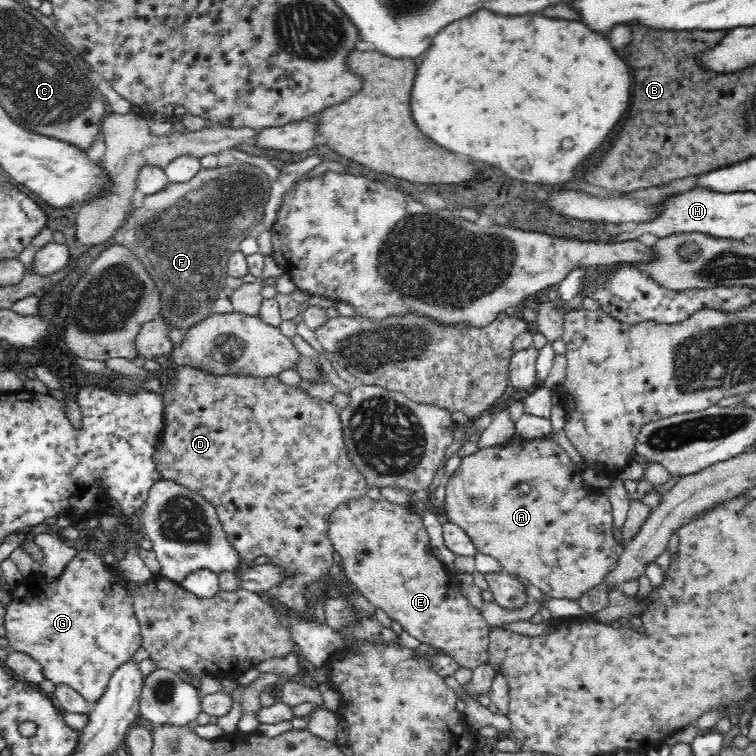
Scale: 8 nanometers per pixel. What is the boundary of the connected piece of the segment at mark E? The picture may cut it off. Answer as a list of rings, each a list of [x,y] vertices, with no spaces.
[[[368,497],[338,508],[332,516],[330,537],[335,551],[341,556],[342,574],[352,582],[357,592],[364,594],[374,606],[382,608],[391,619],[397,620],[410,636],[414,636],[422,644],[439,649],[455,658],[462,667],[469,669],[482,662],[489,662],[489,656],[486,655],[489,625],[468,599],[462,600],[462,595],[452,594],[454,588],[450,588],[448,584],[445,567],[431,554],[428,533],[418,515],[417,511],[407,510],[398,504],[391,504],[384,499],[371,501]]]

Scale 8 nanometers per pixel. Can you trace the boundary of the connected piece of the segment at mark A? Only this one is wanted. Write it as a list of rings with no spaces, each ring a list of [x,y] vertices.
[[[518,434],[512,436],[502,444],[480,447],[478,452],[461,458],[460,467],[448,480],[445,478],[441,486],[444,487],[444,501],[439,506],[439,512],[448,517],[448,521],[459,526],[474,543],[478,552],[489,554],[500,562],[506,573],[520,578],[540,588],[544,595],[554,598],[567,598],[577,600],[585,591],[600,585],[605,581],[612,568],[617,564],[618,551],[615,550],[613,528],[613,507],[610,498],[603,492],[584,484],[582,474],[588,468],[585,462],[576,462],[551,438],[522,439]]]

